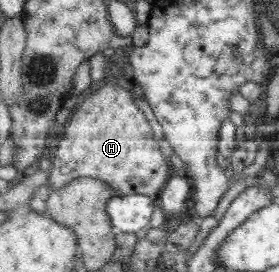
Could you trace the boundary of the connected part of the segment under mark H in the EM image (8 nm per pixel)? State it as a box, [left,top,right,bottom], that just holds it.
[47,85,169,198]

